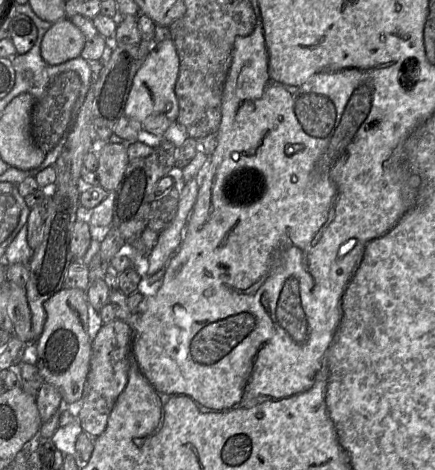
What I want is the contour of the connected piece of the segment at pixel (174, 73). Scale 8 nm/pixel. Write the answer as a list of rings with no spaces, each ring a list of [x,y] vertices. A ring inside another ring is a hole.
[[[165,39],[151,45],[143,64],[136,72],[125,104],[124,115],[140,124],[140,129],[163,137],[167,128],[177,121],[178,99],[175,84],[179,74],[179,57],[173,40]]]

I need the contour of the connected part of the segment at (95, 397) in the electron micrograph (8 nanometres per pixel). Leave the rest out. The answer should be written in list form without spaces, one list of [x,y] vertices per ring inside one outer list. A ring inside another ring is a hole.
[[[115,319],[103,324],[92,341],[90,369],[87,375],[84,395],[80,402],[78,420],[84,432],[92,438],[101,435],[117,398],[126,387],[129,372],[129,350],[132,328],[123,320]]]

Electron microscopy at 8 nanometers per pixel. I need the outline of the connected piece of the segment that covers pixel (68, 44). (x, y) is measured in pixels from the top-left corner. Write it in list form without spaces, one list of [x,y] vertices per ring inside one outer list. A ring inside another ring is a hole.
[[[64,17],[51,24],[41,42],[41,56],[49,65],[77,58],[85,45],[81,30]]]

